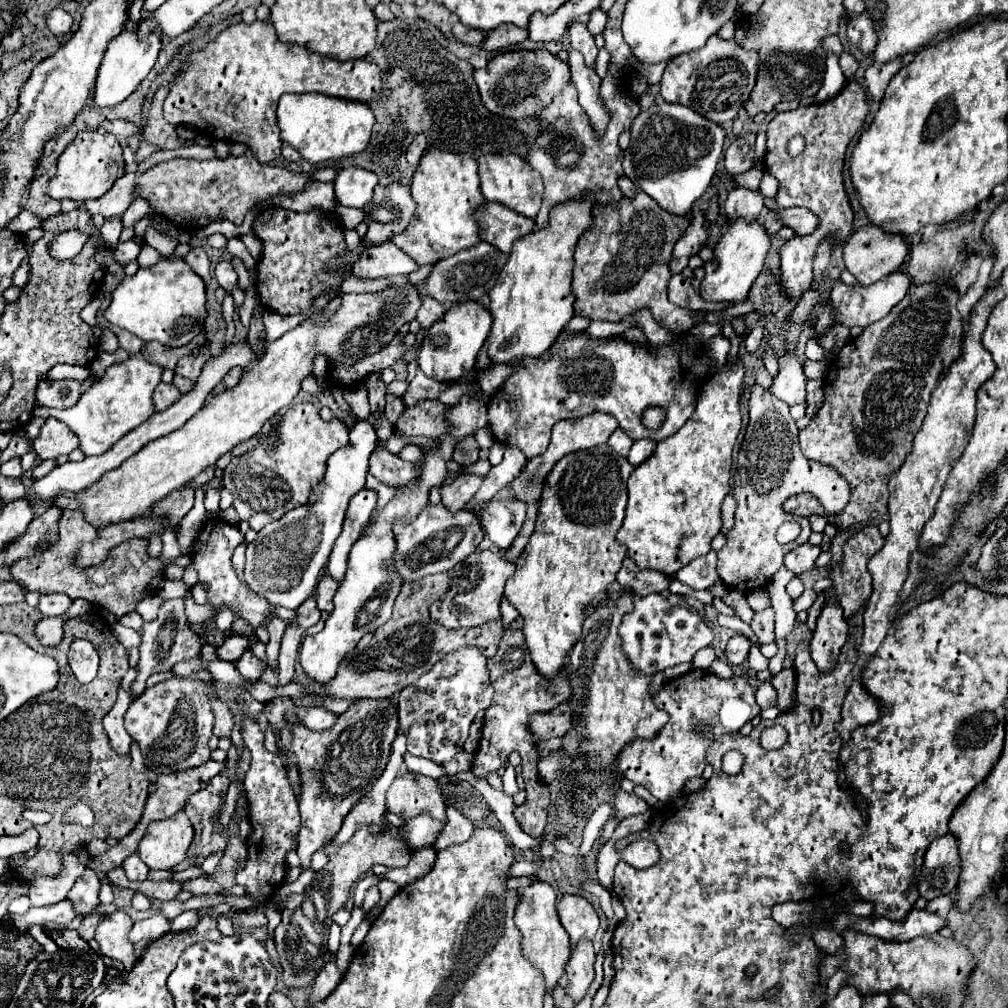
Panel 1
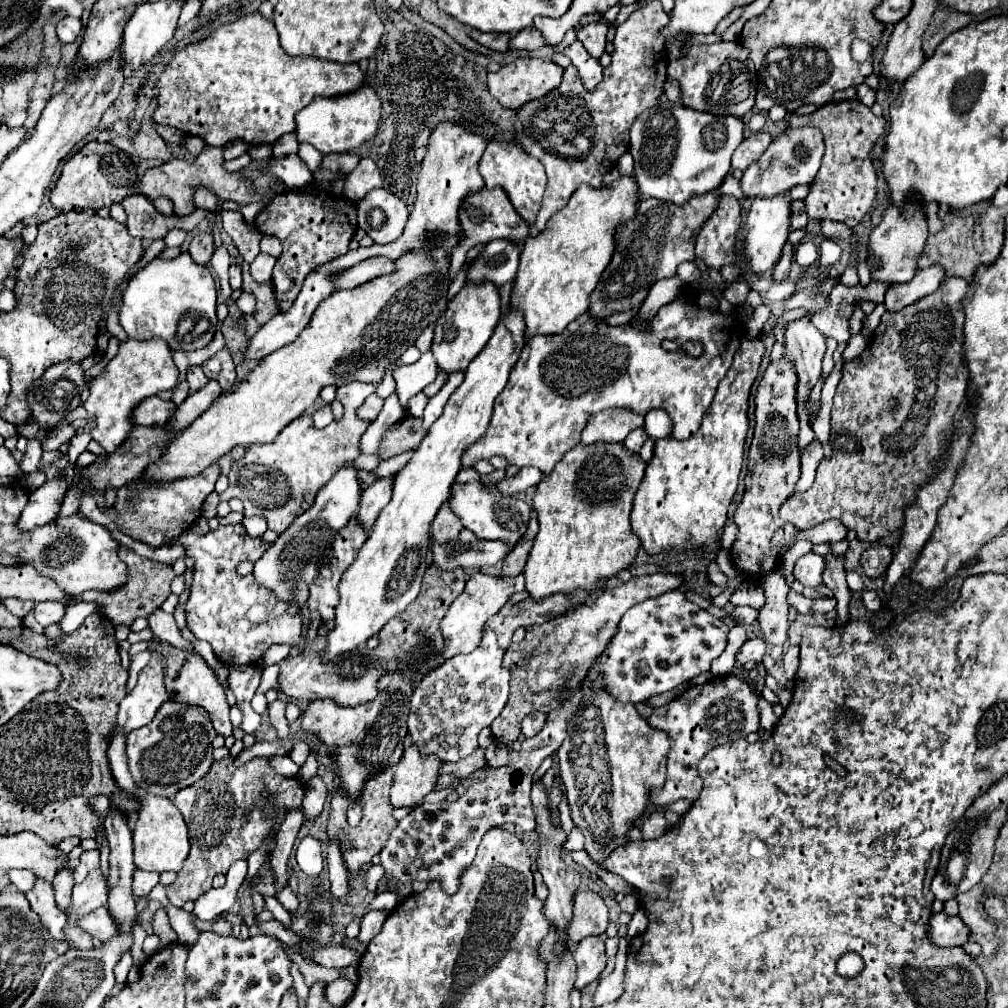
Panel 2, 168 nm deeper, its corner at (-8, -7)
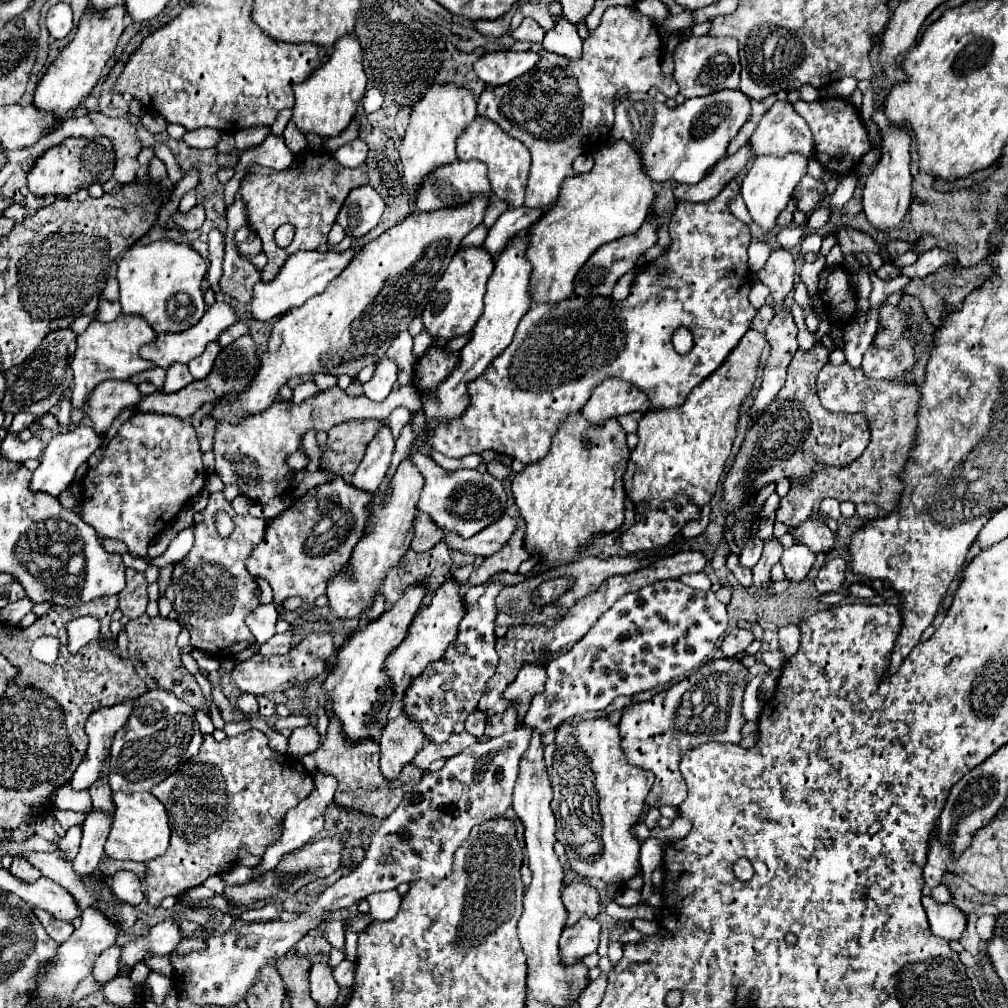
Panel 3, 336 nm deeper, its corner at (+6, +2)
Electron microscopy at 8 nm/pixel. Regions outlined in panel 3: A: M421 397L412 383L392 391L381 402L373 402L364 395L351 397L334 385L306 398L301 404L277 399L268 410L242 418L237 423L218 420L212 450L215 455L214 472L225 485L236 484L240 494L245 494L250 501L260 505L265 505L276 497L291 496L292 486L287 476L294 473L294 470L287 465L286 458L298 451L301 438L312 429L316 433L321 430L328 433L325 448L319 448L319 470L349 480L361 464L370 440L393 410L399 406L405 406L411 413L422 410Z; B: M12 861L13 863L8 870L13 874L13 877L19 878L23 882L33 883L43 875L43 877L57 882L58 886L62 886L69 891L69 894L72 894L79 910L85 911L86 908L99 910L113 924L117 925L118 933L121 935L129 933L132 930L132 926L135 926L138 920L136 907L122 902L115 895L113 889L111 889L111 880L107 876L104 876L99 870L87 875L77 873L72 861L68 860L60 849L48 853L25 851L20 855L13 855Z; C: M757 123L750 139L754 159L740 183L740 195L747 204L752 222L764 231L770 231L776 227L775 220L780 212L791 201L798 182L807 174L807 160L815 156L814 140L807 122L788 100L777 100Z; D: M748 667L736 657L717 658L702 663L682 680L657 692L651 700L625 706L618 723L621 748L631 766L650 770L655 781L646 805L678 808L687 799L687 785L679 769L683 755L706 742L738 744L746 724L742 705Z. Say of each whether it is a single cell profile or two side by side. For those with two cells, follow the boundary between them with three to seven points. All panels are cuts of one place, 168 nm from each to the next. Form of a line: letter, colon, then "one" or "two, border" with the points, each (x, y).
A: two, border (382, 422), (378, 419), (355, 418), (337, 423), (328, 432)
B: two, border (21, 854), (32, 864), (42, 874)
C: two, border (754, 157), (764, 154), (781, 156), (788, 152), (799, 152), (808, 158)
D: one

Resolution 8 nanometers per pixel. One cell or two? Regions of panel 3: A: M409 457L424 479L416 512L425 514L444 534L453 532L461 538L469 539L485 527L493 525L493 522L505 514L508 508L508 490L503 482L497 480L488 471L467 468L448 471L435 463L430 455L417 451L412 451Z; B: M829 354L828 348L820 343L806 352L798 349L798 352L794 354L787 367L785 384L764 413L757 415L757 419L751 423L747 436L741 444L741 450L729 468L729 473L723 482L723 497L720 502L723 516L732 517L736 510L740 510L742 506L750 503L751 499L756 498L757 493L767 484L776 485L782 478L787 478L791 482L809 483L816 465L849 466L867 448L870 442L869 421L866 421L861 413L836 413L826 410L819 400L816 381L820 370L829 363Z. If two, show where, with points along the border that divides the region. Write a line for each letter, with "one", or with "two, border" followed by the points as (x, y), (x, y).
A: one
B: one

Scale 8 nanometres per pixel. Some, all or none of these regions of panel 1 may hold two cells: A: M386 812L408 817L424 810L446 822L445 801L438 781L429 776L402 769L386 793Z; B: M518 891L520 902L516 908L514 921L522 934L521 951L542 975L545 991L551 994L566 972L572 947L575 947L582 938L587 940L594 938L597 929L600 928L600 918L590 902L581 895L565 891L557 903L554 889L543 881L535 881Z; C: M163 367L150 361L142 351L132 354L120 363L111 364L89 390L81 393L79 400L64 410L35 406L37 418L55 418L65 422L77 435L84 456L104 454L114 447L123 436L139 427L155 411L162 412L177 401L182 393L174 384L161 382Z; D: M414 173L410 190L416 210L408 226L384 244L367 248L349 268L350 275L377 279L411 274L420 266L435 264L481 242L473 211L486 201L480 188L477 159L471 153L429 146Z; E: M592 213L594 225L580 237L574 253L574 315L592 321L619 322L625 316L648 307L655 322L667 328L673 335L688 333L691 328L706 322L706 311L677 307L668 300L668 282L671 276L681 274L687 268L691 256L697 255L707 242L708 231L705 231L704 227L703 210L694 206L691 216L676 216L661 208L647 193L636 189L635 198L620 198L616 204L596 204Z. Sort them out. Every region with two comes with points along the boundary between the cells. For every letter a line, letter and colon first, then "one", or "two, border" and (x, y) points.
A: one
B: two, border (556, 902), (556, 914), (569, 938), (571, 947)
C: two, border (160, 381), (154, 388), (151, 397), (151, 403), (155, 410)
D: two, border (388, 241), (406, 253), (419, 267)
E: two, border (691, 216), (691, 222), (674, 243), (669, 258), (668, 270), (672, 274)

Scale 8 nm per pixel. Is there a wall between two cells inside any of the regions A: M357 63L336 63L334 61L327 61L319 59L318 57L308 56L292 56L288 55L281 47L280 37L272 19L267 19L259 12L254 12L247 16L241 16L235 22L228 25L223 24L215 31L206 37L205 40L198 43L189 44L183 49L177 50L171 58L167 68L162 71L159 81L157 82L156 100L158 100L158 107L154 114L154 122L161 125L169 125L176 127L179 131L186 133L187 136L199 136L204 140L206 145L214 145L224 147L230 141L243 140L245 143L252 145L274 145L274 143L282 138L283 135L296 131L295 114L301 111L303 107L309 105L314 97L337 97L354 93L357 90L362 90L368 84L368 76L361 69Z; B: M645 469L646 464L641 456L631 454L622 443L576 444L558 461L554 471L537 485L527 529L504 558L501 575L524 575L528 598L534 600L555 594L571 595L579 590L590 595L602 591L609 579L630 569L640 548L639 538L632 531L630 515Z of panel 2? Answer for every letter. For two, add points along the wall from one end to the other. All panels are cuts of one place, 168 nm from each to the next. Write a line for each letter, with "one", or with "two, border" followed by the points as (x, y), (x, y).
A: one
B: two, border (533, 508), (537, 514), (538, 527), (522, 573)

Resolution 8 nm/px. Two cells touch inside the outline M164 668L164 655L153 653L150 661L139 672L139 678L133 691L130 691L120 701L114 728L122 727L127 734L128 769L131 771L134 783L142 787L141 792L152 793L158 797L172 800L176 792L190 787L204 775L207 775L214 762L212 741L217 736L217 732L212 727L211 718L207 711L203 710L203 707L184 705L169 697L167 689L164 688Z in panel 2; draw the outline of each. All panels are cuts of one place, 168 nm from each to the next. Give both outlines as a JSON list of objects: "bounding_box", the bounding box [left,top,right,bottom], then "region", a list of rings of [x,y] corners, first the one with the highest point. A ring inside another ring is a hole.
[{"bounding_box":[114,653,169,734],"region":[[[153,653],[150,661],[139,672],[139,678],[133,691],[130,691],[119,704],[114,728],[122,727],[126,734],[130,731],[139,730],[153,720],[161,704],[169,699],[167,689],[164,688],[165,658],[163,654]]]},{"bounding_box":[127,699,216,800],"region":[[[167,699],[149,724],[127,734],[128,769],[134,783],[142,787],[142,793],[172,800],[176,792],[207,775],[214,762],[212,741],[216,736],[211,718],[203,707]]]}]

